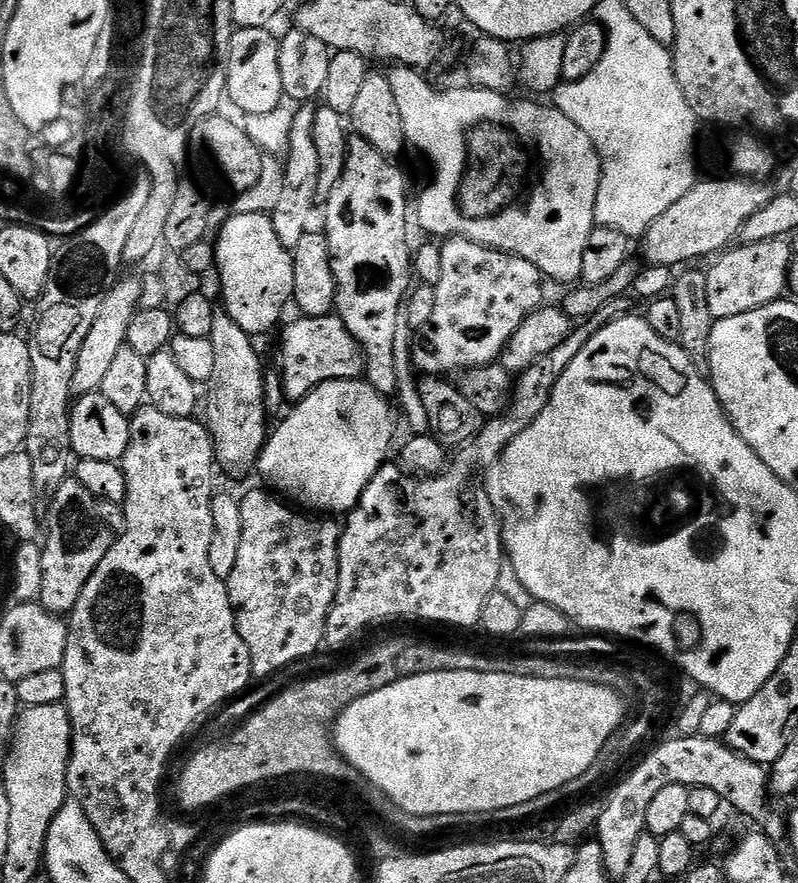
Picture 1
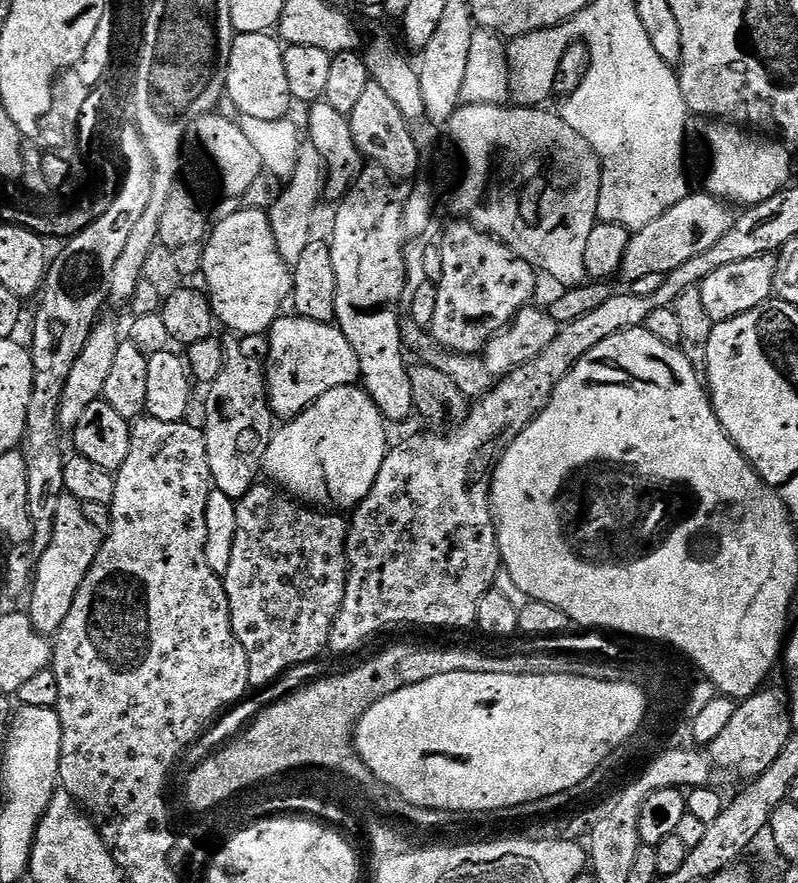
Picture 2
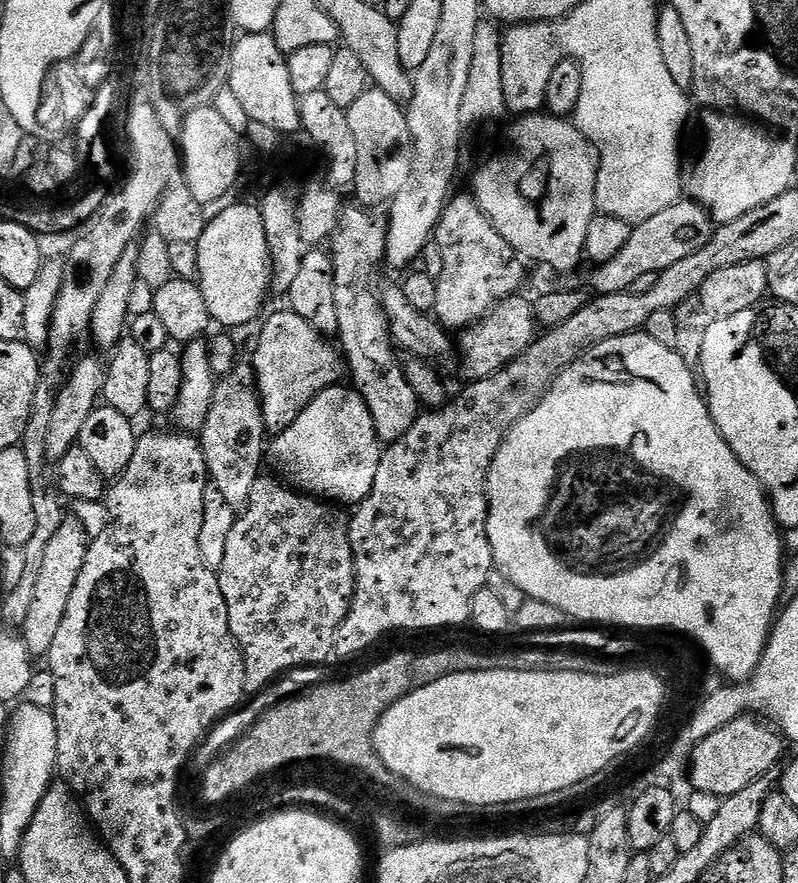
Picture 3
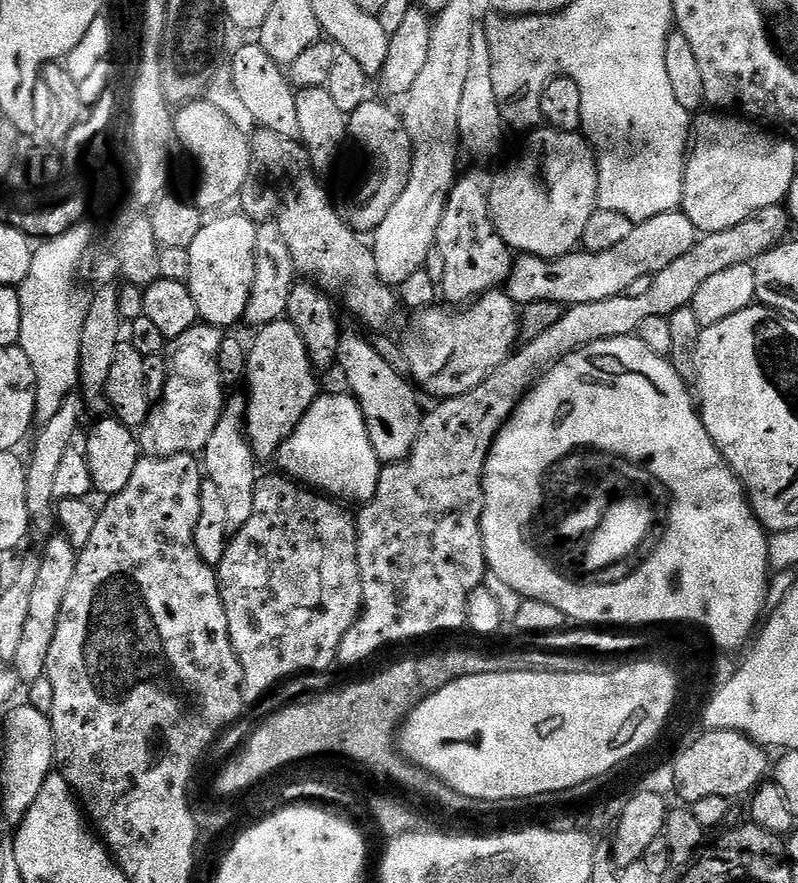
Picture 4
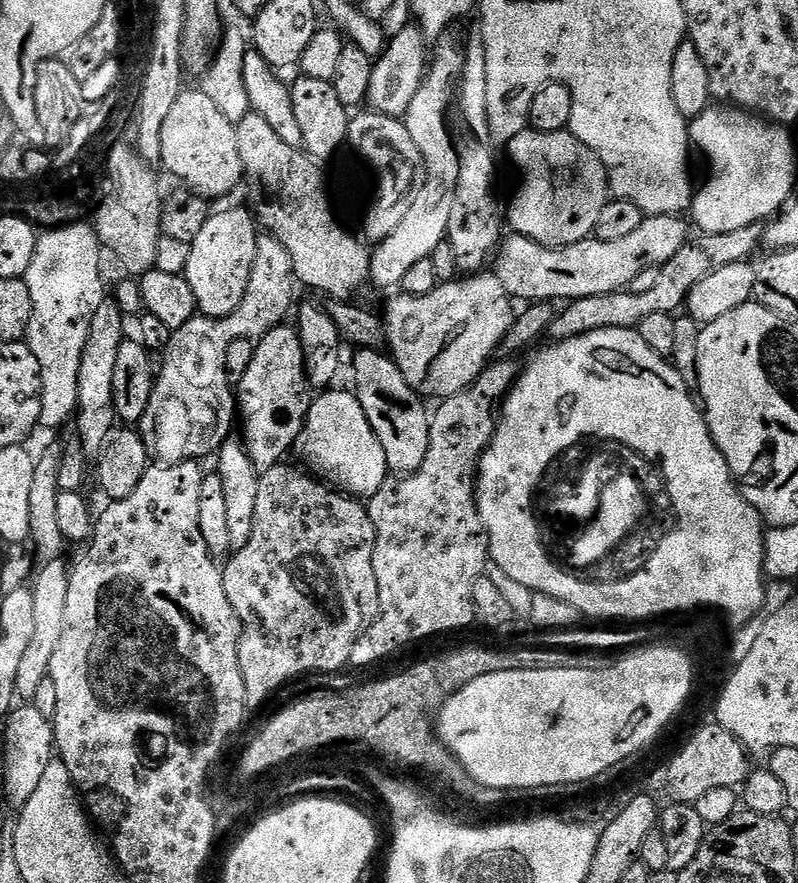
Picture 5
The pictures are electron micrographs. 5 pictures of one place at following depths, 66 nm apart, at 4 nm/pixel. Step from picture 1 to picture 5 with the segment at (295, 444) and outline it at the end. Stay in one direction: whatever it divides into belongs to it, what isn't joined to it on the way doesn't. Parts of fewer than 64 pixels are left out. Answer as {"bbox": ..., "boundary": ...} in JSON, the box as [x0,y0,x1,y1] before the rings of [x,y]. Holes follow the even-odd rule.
{"bbox":[295,390,389,498],"boundary":[[[324,390],[313,399],[308,407],[308,416],[296,440],[295,451],[305,460],[307,471],[315,474],[319,479],[327,482],[331,487],[353,497],[370,498],[378,494],[384,480],[389,479],[386,450],[382,450],[382,442],[374,434],[358,398],[351,392],[336,392],[337,390]]]}

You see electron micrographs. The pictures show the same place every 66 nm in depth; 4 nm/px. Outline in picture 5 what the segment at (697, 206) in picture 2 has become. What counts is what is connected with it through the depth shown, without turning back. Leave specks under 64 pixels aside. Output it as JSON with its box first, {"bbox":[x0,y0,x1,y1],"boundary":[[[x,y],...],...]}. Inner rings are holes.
{"bbox":[494,216,690,302],"boundary":[[[650,216],[644,219],[638,230],[622,238],[611,242],[602,242],[595,238],[589,238],[582,242],[563,244],[560,248],[550,248],[547,244],[539,244],[525,236],[508,234],[499,241],[494,252],[494,271],[498,282],[506,286],[509,297],[519,302],[567,302],[578,298],[590,298],[594,294],[610,294],[611,292],[622,292],[631,289],[634,278],[642,274],[642,270],[651,268],[661,269],[678,250],[690,238],[690,224],[687,219],[680,216]]]}

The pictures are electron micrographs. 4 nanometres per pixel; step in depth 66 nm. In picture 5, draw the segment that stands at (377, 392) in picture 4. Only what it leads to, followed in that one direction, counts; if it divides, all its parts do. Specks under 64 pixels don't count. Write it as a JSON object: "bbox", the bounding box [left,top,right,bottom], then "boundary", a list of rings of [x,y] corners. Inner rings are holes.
{"bbox":[352,348,430,474],"boundary":[[[375,348],[359,349],[355,355],[352,360],[352,376],[356,379],[354,395],[378,442],[382,442],[382,450],[386,450],[389,473],[407,474],[418,470],[418,466],[422,466],[422,458],[426,458],[430,442],[430,412],[424,409],[425,401],[420,393],[408,385],[406,378],[402,378],[391,355]]]}

